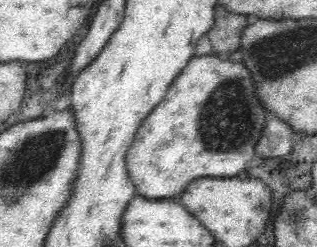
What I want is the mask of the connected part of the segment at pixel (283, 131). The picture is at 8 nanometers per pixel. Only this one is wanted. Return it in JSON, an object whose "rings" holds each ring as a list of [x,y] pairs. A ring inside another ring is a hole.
{"rings":[[[271,116],[255,146],[255,154],[259,154],[261,158],[285,156],[291,150],[291,142],[293,142],[291,128],[285,126],[285,122]]]}

